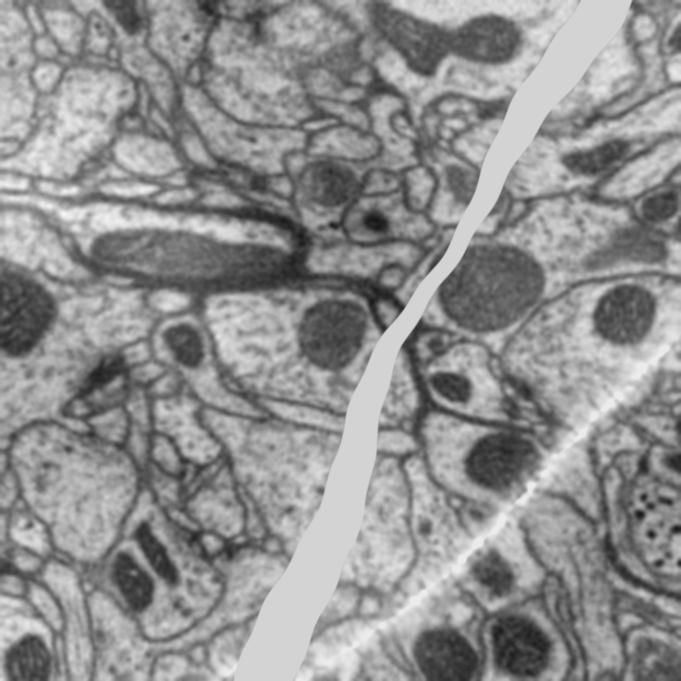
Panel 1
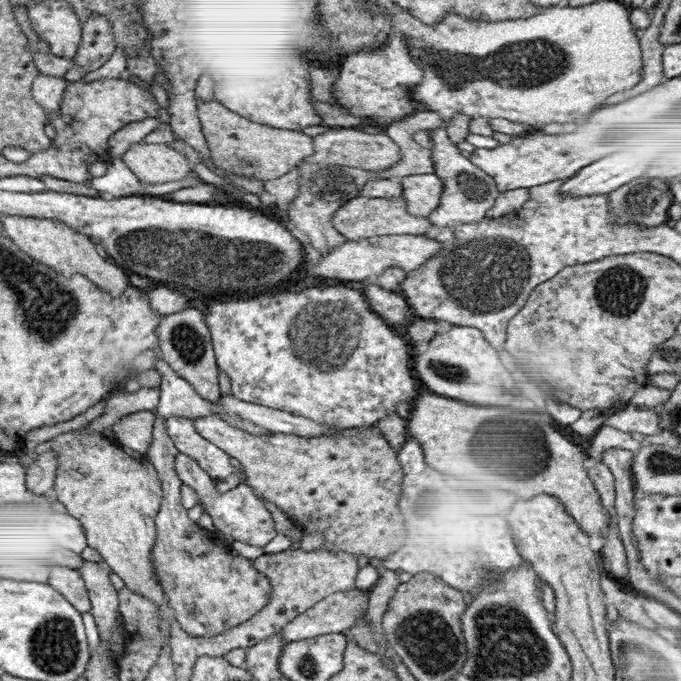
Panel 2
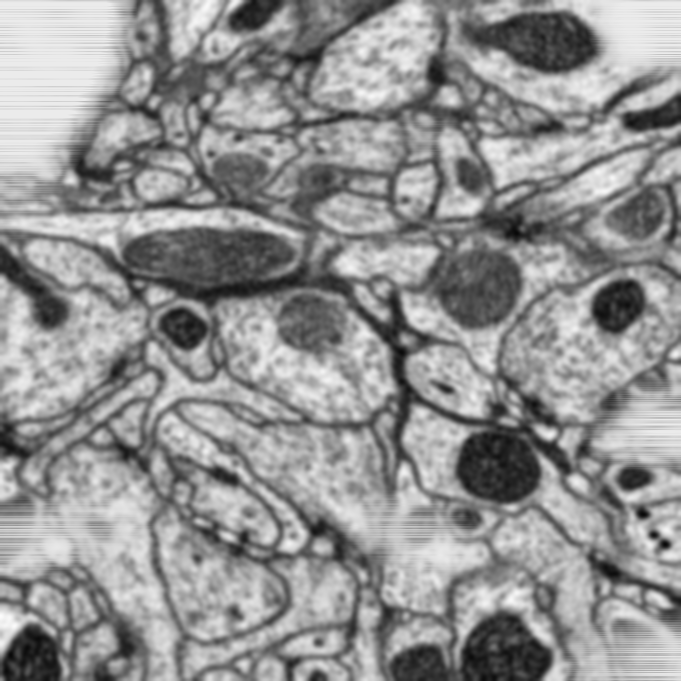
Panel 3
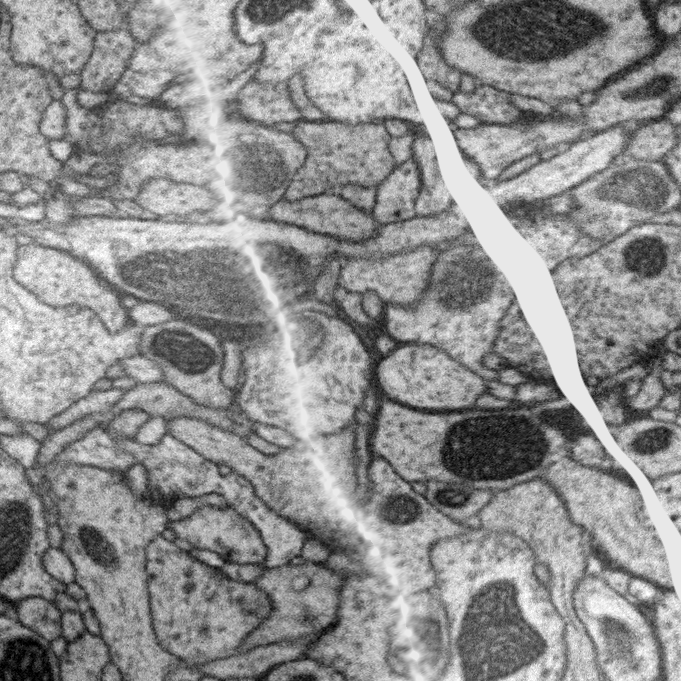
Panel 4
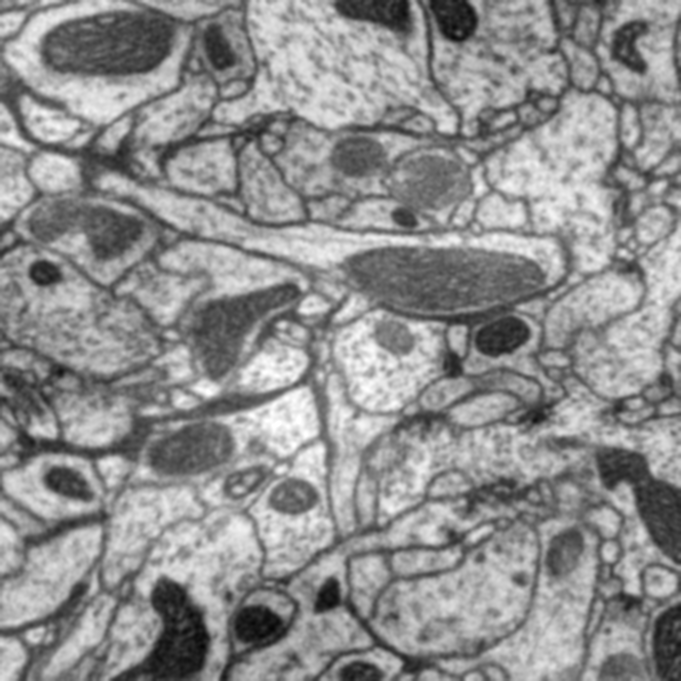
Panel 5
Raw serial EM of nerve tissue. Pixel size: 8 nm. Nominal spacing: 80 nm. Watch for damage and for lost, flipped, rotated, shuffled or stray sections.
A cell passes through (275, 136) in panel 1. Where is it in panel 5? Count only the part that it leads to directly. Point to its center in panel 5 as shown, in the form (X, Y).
(430, 184)

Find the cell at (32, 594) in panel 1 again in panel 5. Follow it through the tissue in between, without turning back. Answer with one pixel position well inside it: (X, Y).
(659, 583)

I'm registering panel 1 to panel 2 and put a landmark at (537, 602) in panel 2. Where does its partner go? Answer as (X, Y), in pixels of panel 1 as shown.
(550, 602)

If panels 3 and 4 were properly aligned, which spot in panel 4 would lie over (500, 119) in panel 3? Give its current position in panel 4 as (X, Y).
(480, 109)

